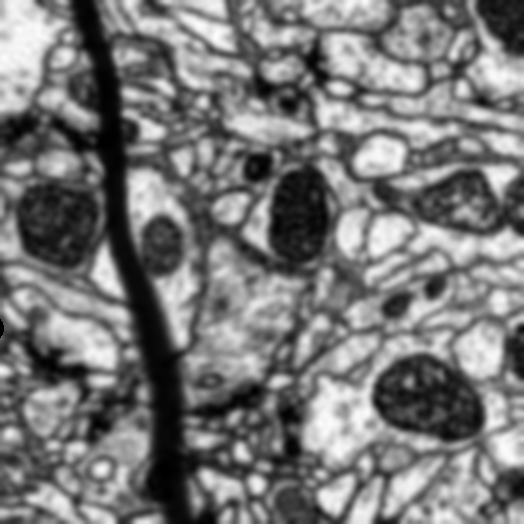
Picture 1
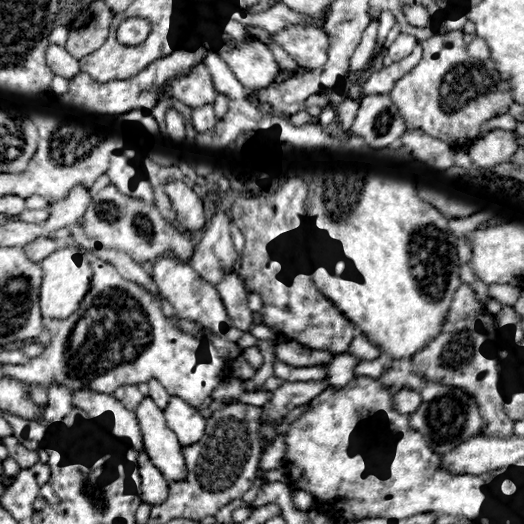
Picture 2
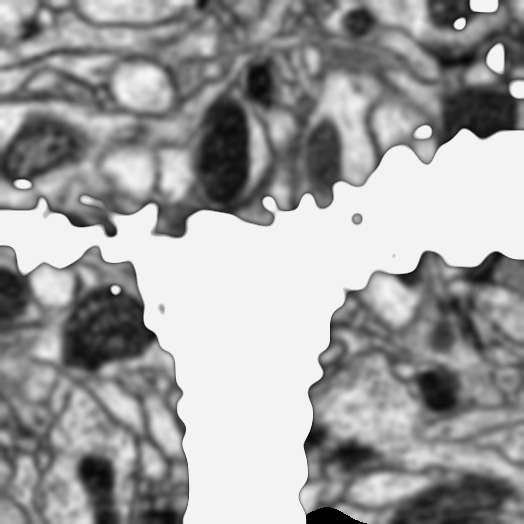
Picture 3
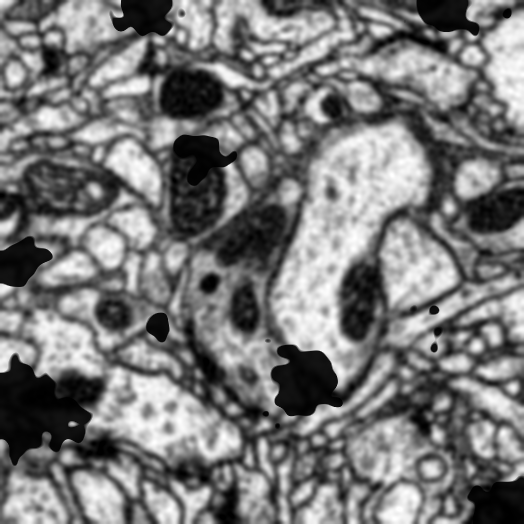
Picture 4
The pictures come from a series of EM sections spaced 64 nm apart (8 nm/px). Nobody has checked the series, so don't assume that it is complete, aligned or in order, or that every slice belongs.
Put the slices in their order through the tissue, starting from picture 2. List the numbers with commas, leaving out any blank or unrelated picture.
2, 3, 1, 4

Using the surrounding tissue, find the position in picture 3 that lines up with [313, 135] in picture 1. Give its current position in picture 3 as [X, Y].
[214, 61]

